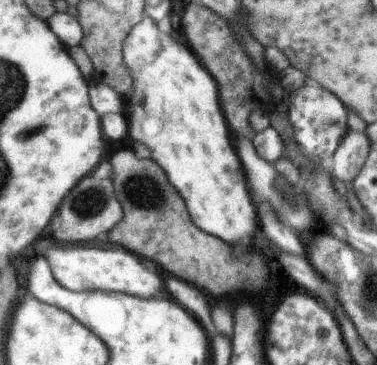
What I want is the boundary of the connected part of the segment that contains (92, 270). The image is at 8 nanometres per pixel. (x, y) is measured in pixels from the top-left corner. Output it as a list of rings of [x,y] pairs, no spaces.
[[[81,244],[53,245],[45,251],[44,259],[50,265],[50,272],[63,288],[73,292],[107,291],[107,293],[123,293],[137,299],[151,299],[166,293],[163,281],[157,273],[149,272],[135,254],[124,249],[111,247],[85,247]]]

